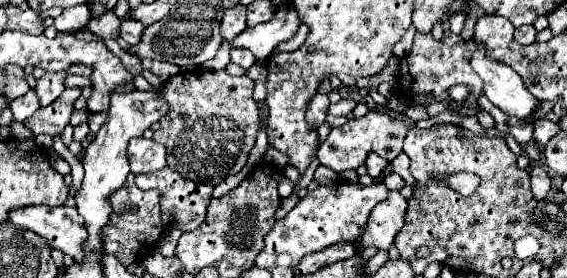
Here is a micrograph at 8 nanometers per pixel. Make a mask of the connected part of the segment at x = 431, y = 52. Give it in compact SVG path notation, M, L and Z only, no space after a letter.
M415 33L415 39L413 39L413 49L407 57L403 57L401 61L401 67L399 67L399 85L401 85L401 93L405 97L415 97L417 93L433 93L439 101L429 105L427 111L431 117L435 117L437 113L441 111L447 111L447 101L449 101L449 95L447 95L447 89L453 87L453 85L469 85L471 89L471 97L465 101L465 107L459 111L461 115L475 115L479 111L479 105L477 105L477 97L479 93L483 91L483 83L479 81L479 77L475 75L475 71L471 69L469 65L469 59L471 55L475 53L475 43L473 41L463 41L459 35L445 35L443 39L435 41L431 33Z

